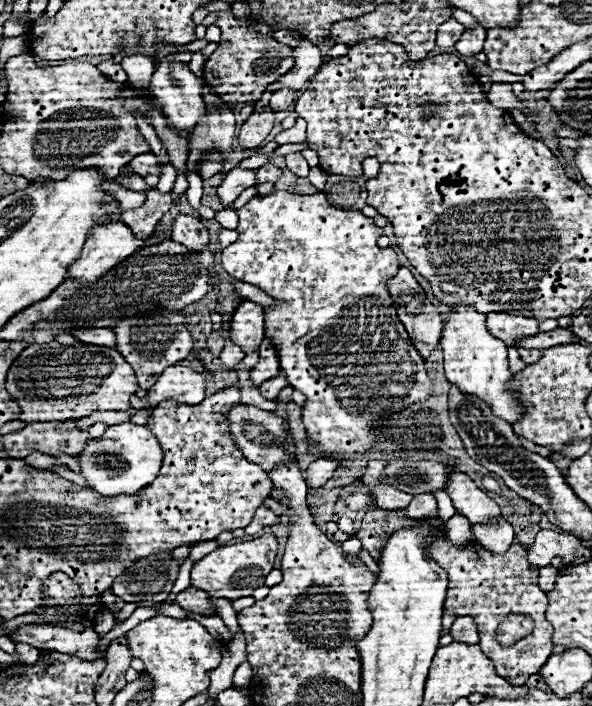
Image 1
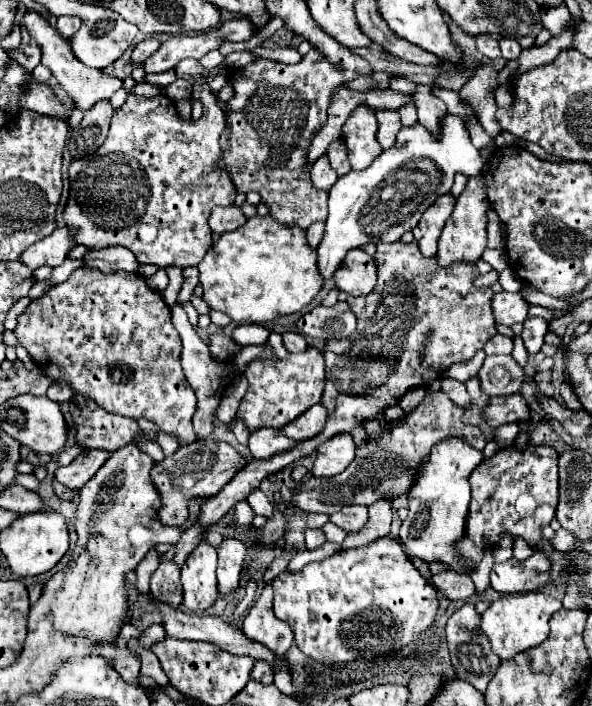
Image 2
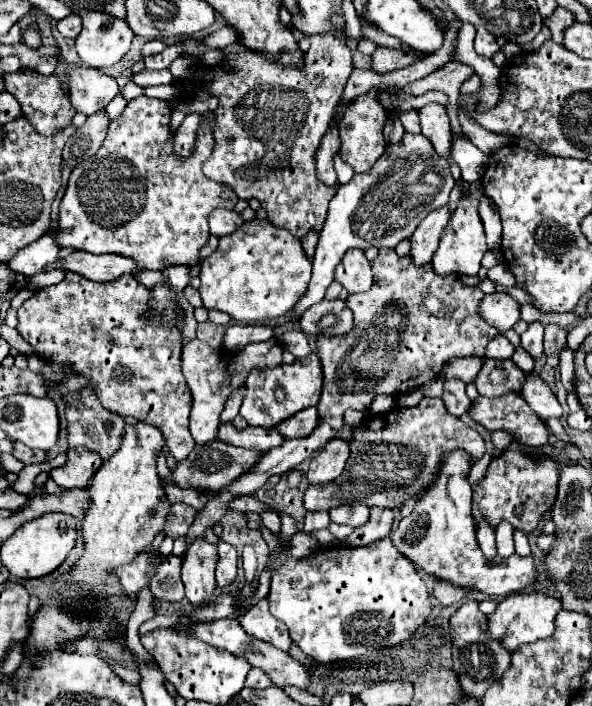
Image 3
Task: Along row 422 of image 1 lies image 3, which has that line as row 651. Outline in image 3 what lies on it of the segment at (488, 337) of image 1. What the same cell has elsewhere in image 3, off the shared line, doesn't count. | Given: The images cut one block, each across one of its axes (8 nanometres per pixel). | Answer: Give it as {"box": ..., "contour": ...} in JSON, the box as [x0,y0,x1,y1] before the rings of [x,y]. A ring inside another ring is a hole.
{"box":[488,592,562,652],"contour":[[[532,592],[532,594],[510,594],[498,604],[496,612],[488,616],[488,628],[490,628],[492,638],[500,640],[510,652],[514,652],[522,644],[536,642],[536,640],[552,636],[554,618],[556,618],[556,614],[560,610],[562,610],[562,604],[554,596],[546,596],[546,594],[538,594],[538,592]]]}

